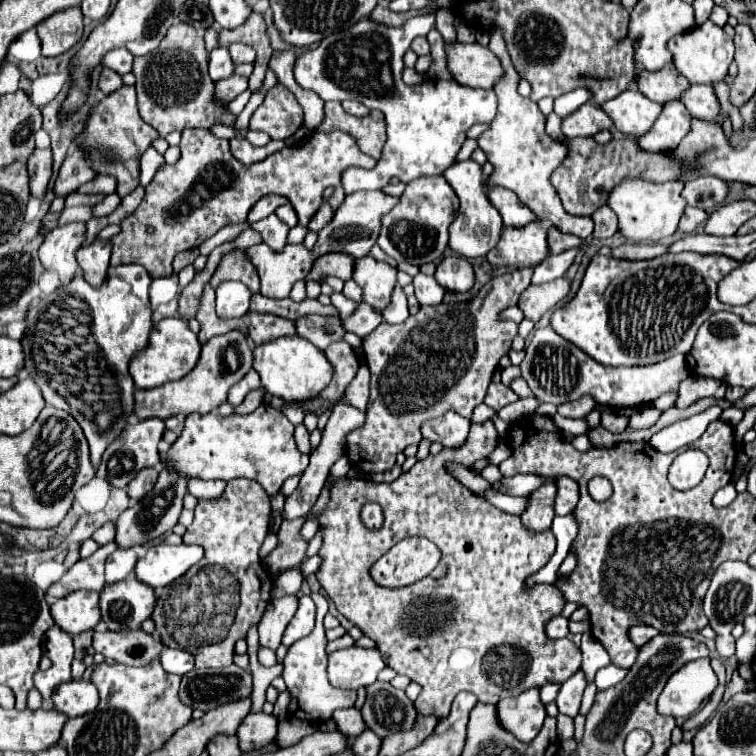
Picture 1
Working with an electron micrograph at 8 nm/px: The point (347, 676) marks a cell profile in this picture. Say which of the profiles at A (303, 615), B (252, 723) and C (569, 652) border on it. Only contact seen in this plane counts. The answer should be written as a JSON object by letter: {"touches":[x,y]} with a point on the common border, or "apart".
{"A":"apart","B":"apart","C":{"touches":[381,656]}}

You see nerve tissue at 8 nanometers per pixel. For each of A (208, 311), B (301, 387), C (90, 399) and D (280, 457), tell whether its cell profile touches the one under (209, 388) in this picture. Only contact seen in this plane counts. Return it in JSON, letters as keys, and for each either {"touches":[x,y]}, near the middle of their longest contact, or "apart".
{"A":{"touches":[224,333]},"B":{"touches":[253,356]},"C":{"touches":[134,400]},"D":{"touches":[201,412]}}

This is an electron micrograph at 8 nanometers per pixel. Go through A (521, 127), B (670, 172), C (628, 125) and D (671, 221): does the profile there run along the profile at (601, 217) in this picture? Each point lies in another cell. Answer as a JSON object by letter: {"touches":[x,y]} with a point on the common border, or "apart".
{"A":{"touches":[593,226]},"B":{"touches":[597,208]},"C":"apart","D":{"touches":[616,216]}}

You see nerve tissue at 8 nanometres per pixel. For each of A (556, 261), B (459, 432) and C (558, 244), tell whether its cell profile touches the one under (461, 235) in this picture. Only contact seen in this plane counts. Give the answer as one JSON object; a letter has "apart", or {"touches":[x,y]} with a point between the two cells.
{"A":"apart","B":"apart","C":"apart"}

